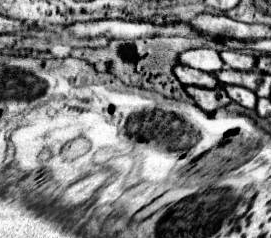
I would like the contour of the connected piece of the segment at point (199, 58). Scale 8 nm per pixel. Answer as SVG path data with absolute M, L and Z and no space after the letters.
M214 49L184 51L180 55L180 63L188 65L188 67L194 67L194 69L200 69L200 71L206 71L206 73L212 73L212 75L218 73L224 67L224 61L220 59L220 53L214 51Z

